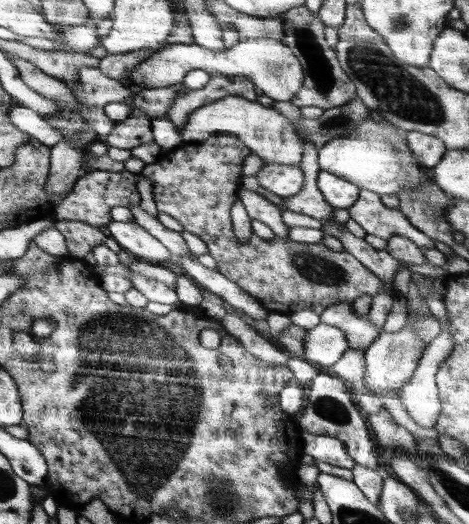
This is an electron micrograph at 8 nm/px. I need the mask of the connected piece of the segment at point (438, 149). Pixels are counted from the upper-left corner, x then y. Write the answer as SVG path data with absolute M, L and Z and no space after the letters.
M410 131L404 134L406 144L413 152L414 158L422 166L432 169L436 164L440 163L442 156L448 151L442 140L438 140L436 136L430 134L422 134L422 132Z

